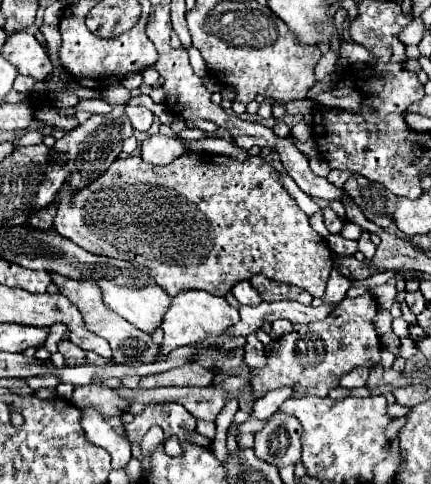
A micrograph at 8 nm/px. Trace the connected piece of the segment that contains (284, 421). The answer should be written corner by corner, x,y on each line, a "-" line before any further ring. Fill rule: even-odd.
272,415
262,431
256,433
254,453
280,467
296,465
302,457
302,425
296,417

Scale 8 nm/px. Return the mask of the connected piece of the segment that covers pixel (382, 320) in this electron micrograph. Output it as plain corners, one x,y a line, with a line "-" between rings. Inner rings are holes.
378,305
378,315
376,315
376,331
378,331
380,335
384,335
384,333
392,331
390,323
392,323
390,311
388,311
388,309
384,309
382,305

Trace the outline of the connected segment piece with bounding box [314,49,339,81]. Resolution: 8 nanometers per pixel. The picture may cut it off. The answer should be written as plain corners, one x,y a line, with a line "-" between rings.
330,49
325,55
323,55
314,69
316,80
322,80
327,74
330,74
336,70
339,60
338,54

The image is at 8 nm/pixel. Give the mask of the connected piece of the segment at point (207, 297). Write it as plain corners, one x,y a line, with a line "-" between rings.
180,291
180,295
172,297
172,303
164,315
162,321
162,331
164,331
164,341
162,341
162,351
160,355
168,355
172,349
182,347
182,345
198,344
204,337
215,337
215,348
228,351
244,347
246,339
244,337
224,338
223,334
230,325
238,321
238,309
230,307
224,297
210,295
208,291

